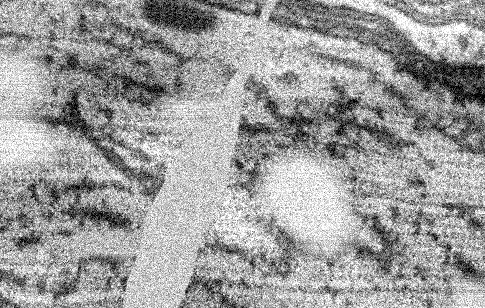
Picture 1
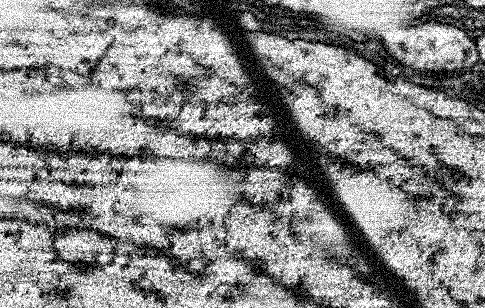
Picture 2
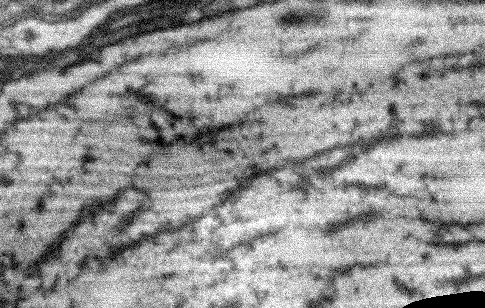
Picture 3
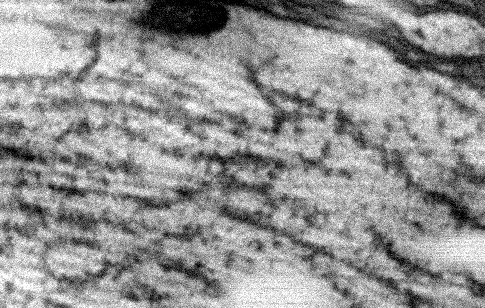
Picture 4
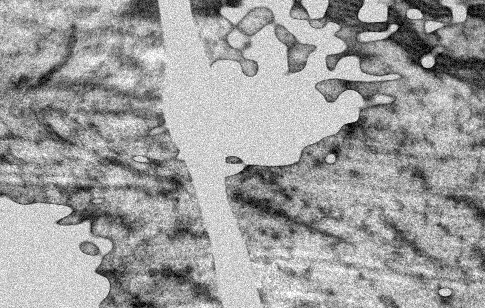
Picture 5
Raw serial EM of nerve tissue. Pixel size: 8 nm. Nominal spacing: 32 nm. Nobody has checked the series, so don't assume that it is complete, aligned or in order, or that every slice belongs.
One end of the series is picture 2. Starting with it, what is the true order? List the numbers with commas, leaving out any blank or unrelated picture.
2, 4, 5, 1, 3

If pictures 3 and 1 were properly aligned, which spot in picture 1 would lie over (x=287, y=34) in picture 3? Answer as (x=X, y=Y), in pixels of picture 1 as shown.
(x=194, y=36)

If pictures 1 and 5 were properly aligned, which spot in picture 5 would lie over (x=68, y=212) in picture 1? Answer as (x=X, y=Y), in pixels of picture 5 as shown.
(x=79, y=214)

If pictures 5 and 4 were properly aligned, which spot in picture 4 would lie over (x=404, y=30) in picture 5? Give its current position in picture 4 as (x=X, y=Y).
(x=386, y=31)

